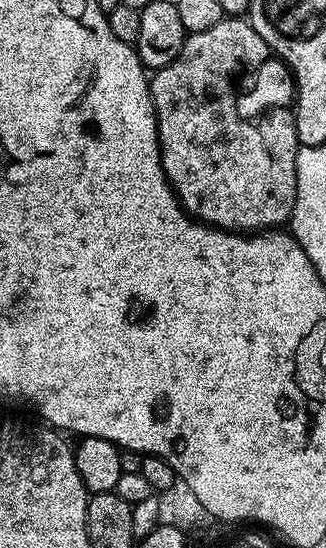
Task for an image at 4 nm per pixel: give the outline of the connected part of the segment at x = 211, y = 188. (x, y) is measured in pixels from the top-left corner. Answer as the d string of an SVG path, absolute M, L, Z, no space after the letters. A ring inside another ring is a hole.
M226 18L219 22L219 26L211 26L211 30L194 32L186 35L183 50L179 50L179 58L171 62L165 68L158 68L152 73L149 82L149 93L153 95L153 113L157 115L157 141L161 147L161 161L165 177L169 179L169 184L177 196L177 201L181 207L193 217L200 220L202 224L207 224L211 228L224 228L226 232L239 232L242 234L252 234L262 230L273 230L284 225L293 214L295 206L295 194L297 193L297 179L295 178L295 158L297 157L297 122L296 119L284 120L281 114L274 115L274 120L262 119L254 122L252 119L242 119L237 113L237 99L233 92L233 75L241 67L252 69L261 65L271 56L267 42L259 38L259 34L254 30L253 25L245 18Z

